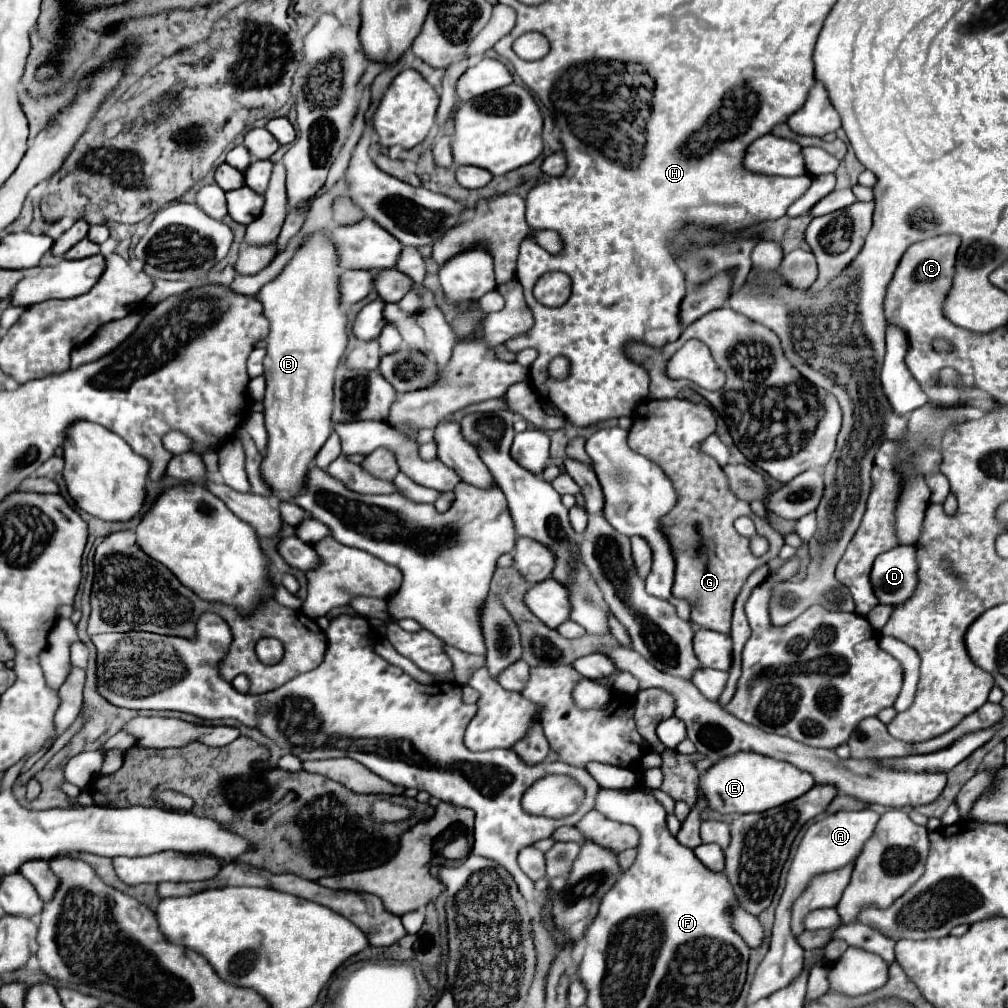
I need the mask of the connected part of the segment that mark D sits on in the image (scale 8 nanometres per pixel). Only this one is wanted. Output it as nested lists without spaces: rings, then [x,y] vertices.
[[[898,546],[880,554],[872,568],[872,586],[880,604],[902,604],[918,586],[918,560],[914,546]]]

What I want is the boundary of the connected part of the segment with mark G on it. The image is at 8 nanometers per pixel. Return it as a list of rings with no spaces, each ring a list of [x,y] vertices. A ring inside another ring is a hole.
[[[646,400],[634,412],[634,424],[628,434],[630,448],[650,460],[654,460],[664,474],[672,480],[678,492],[676,508],[662,518],[664,532],[670,538],[676,558],[676,578],[672,594],[692,602],[692,622],[716,632],[730,632],[732,606],[746,582],[746,578],[768,560],[776,558],[784,540],[762,518],[758,518],[748,502],[742,502],[728,486],[726,474],[714,458],[700,452],[702,440],[716,430],[714,412],[704,404],[690,400]],[[748,516],[756,524],[758,536],[764,536],[770,544],[764,556],[750,552],[750,540],[740,536],[734,528],[734,520]]]

